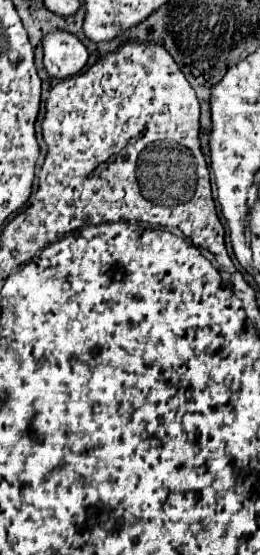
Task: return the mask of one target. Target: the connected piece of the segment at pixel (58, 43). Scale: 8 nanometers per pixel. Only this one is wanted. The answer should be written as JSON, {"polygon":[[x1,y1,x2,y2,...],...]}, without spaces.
{"polygon":[[56,30,44,38,44,66,50,76,74,76,86,66,86,62,88,50,76,36,64,30]]}

